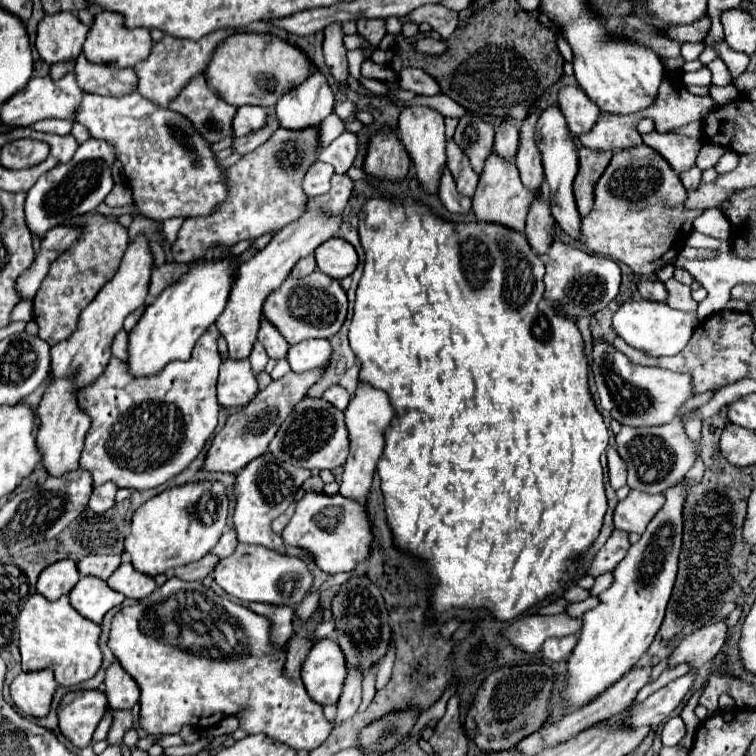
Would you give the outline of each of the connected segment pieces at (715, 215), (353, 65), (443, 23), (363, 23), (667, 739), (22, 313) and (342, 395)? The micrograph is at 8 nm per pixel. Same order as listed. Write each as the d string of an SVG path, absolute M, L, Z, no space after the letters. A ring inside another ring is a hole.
M705 209L695 221L693 229L699 233L705 233L715 239L729 239L729 221L721 211L709 211Z
M360 49L348 51L347 59L350 75L358 81L362 76L361 64L365 61L364 53Z
M441 3L421 5L419 9L409 13L401 21L407 21L407 19L415 21L417 25L427 21L433 27L433 31L437 31L443 39L447 39L455 31L455 27L457 27L457 11L453 11L453 9L449 9L449 7L441 5Z
M359 17L357 29L359 29L357 33L363 35L363 37L371 43L371 47L373 47L373 49L365 49L367 59L371 59L373 51L377 49L377 45L379 45L381 39L383 39L383 35L387 33L387 31L385 31L385 19L367 19L367 17Z
M675 715L665 723L663 733L661 733L661 741L663 741L663 745L679 745L683 735L685 735L685 723L679 715Z
M20 301L11 312L11 322L25 321L29 322L33 319L33 301Z
M333 385L333 387L329 387L329 389L323 393L323 399L327 399L327 401L329 401L331 405L335 405L337 409L345 409L345 405L347 405L349 399L351 399L351 395L347 393L345 387Z

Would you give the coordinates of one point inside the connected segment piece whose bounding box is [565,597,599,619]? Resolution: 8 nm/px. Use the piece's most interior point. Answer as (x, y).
(576, 610)

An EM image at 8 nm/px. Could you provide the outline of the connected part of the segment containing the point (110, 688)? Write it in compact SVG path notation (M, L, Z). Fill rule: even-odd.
M113 661L111 667L107 669L105 687L107 687L105 695L113 711L121 709L131 711L139 701L139 685L131 675L127 675L127 671L121 667L119 661Z

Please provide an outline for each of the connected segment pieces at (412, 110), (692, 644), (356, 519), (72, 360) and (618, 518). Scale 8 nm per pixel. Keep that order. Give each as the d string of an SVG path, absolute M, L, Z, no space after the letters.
M423 105L405 107L399 115L399 129L397 131L399 131L399 137L405 145L405 149L409 151L411 159L415 161L421 187L429 193L435 193L443 165L445 165L445 123L443 123L443 115L433 107L423 107Z
M725 621L715 623L715 625L705 625L705 627L697 629L697 631L693 631L671 653L667 667L671 669L671 667L675 667L679 663L687 663L691 667L689 673L699 671L705 663L709 663L719 653L721 645L725 643L725 635L727 635Z
M307 493L297 503L293 519L283 529L283 541L287 545L295 545L309 551L315 557L315 563L325 573L335 575L341 571L353 571L371 553L373 533L371 533L369 513L361 503L343 497L341 493L337 495Z
M139 233L131 243L129 249L125 251L121 265L117 273L103 285L103 289L97 293L97 297L83 309L79 327L77 331L51 347L51 373L53 377L69 377L73 375L75 387L81 389L83 385L89 385L103 373L105 365L111 359L111 343L115 339L115 333L123 329L123 321L129 313L133 313L137 307L141 307L147 299L147 289L149 289L149 279L153 273L153 253L149 249L149 241L143 233Z
M631 491L627 499L617 503L615 509L615 529L627 531L627 533L643 533L647 527L647 521L655 517L655 513L663 507L663 495L645 495L641 491Z

